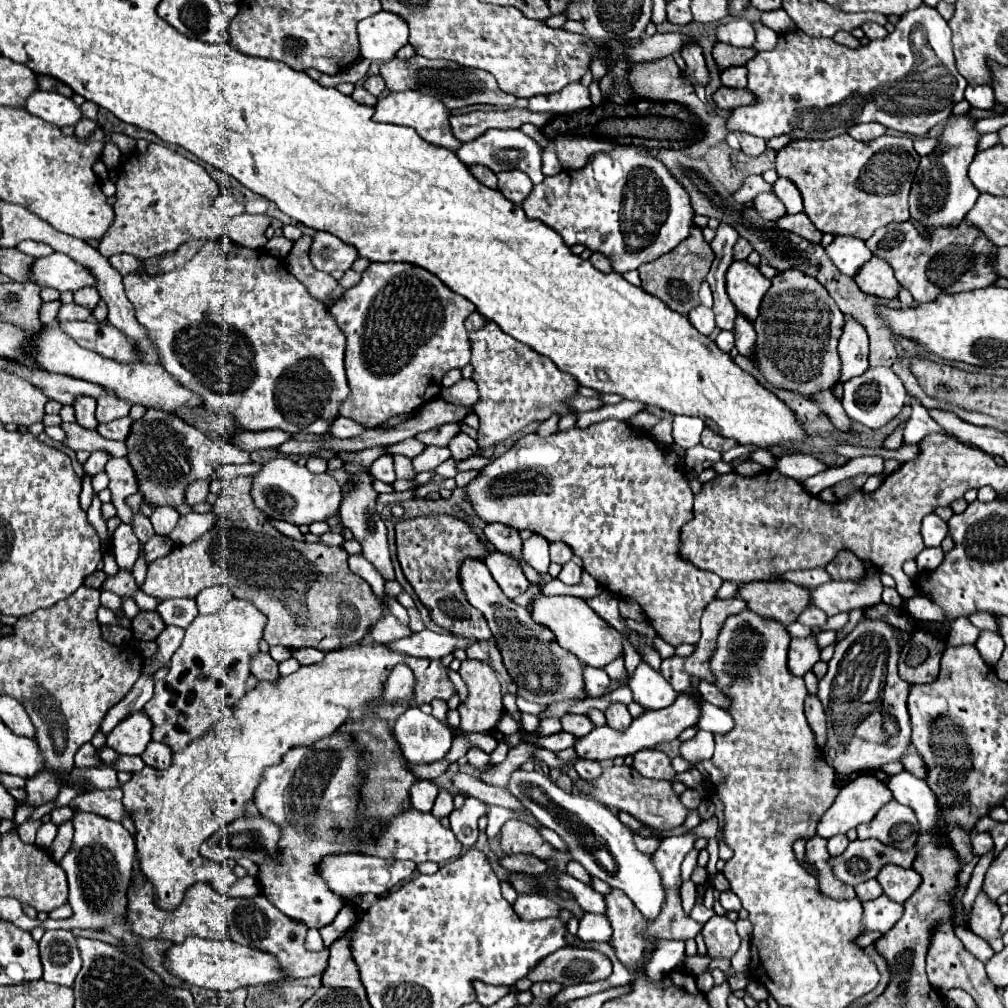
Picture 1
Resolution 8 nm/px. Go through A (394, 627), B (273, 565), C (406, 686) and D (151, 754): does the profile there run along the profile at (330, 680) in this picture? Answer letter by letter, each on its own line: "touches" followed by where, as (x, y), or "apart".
A: touches (375, 641)
B: touches (347, 647)
C: touches (387, 677)
D: touches (161, 768)

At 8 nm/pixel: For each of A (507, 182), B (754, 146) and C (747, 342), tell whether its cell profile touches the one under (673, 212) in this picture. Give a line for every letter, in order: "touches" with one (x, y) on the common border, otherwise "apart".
A: touches (527, 195)
B: apart
C: apart

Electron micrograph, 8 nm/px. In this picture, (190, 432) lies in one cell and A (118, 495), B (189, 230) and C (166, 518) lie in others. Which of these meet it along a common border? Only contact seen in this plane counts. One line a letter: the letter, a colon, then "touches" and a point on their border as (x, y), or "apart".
A: touches (134, 472)
B: apart
C: touches (165, 506)

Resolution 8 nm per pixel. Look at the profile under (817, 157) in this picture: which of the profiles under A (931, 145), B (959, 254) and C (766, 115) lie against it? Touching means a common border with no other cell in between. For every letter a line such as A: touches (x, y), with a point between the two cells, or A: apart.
A: touches (915, 149)
B: touches (885, 225)
C: touches (820, 139)

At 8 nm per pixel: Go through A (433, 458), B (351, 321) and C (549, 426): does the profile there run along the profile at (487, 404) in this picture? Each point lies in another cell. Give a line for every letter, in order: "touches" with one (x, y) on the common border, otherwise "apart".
A: apart
B: touches (471, 348)
C: touches (551, 415)

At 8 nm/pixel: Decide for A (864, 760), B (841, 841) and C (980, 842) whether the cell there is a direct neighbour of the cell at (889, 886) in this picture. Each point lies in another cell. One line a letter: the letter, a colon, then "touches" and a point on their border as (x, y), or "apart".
A: apart
B: apart
C: apart

